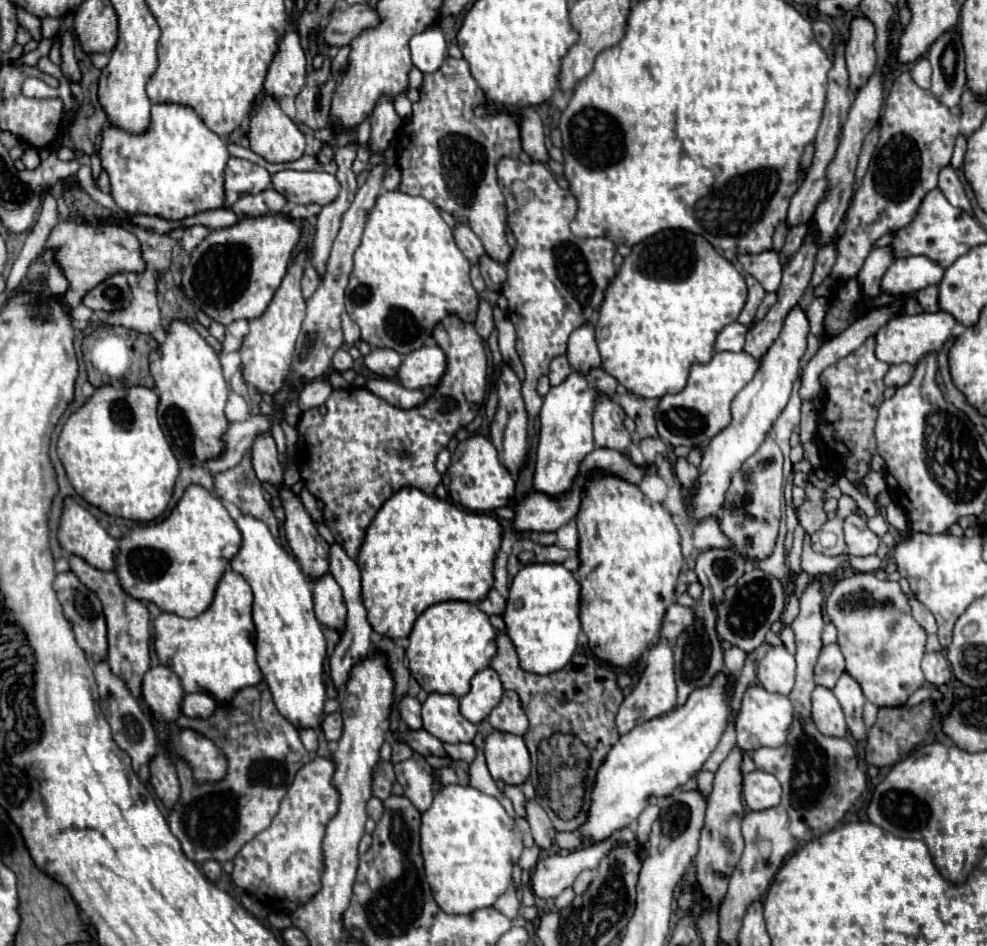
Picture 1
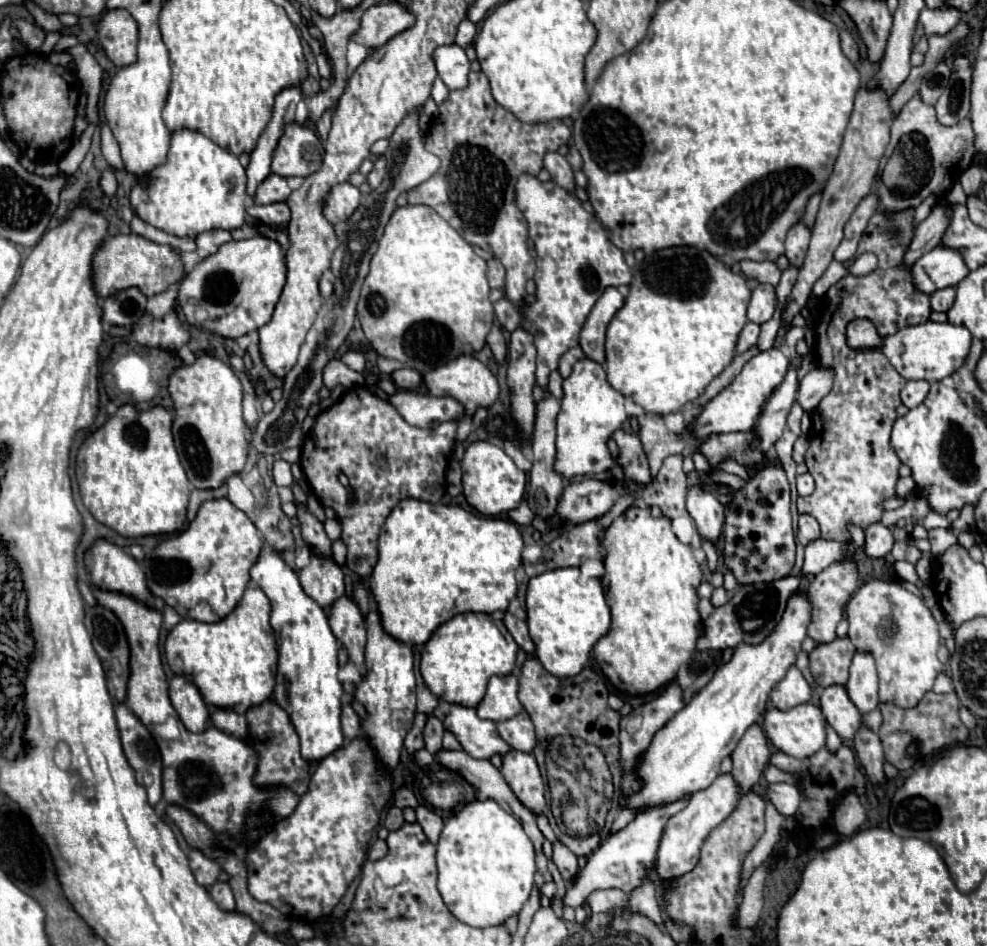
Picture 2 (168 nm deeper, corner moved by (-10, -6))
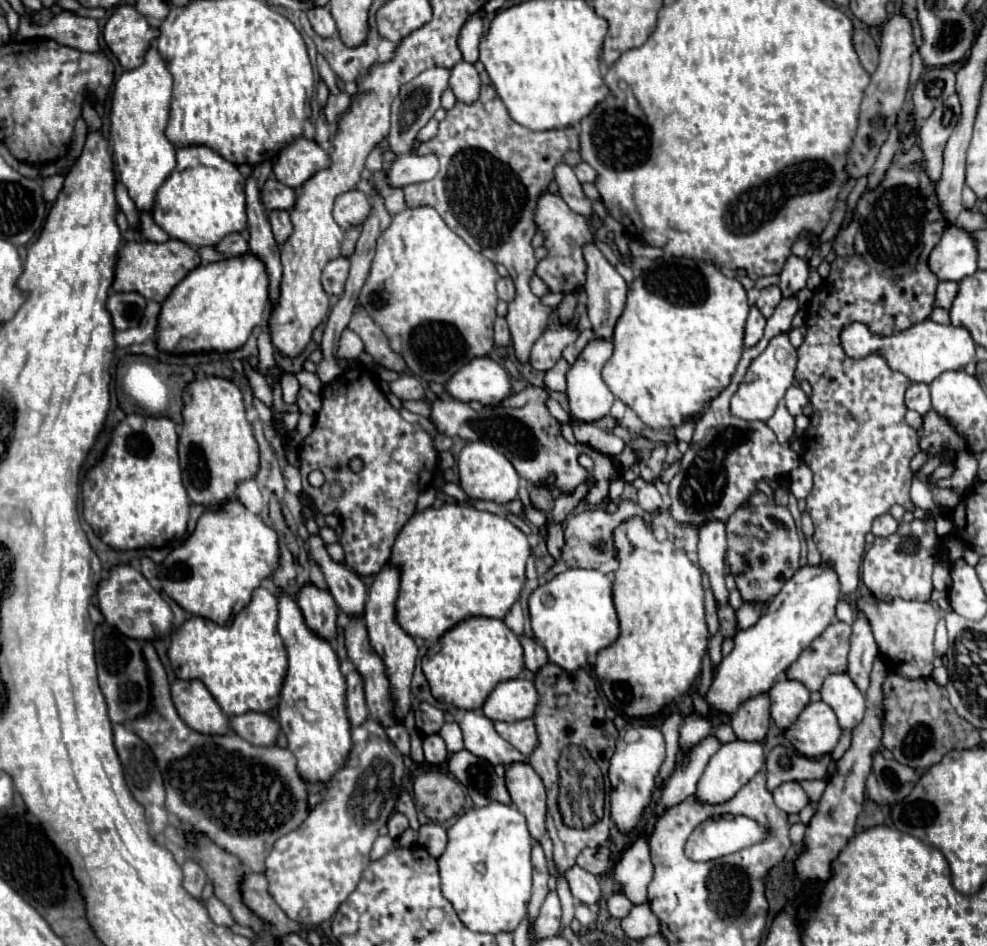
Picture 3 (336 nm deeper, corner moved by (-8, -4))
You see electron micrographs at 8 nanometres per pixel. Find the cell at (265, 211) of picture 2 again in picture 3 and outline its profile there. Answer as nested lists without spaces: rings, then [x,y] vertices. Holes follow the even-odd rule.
[[[271,211],[269,213],[269,221],[271,221],[271,227],[273,227],[275,241],[281,247],[287,241],[287,237],[293,233],[293,225],[291,225],[289,213],[287,211]]]

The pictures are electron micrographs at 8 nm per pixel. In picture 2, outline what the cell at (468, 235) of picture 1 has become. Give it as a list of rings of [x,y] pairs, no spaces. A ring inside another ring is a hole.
[[[499,259],[487,261],[487,279],[489,279],[489,285],[495,289],[501,289],[505,285],[505,269],[499,263]]]

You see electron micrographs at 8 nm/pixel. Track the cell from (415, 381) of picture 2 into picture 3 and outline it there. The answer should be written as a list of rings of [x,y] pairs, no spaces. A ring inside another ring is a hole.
[[[401,375],[397,381],[391,383],[391,391],[403,401],[423,401],[425,399],[423,383],[413,375]]]

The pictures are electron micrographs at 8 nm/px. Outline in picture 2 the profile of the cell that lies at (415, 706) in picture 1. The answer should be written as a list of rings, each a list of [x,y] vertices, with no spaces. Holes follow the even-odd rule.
[[[429,717],[427,723],[425,723],[425,729],[423,729],[423,739],[425,739],[425,749],[429,753],[437,753],[441,749],[441,741],[443,741],[443,735],[445,735],[445,729],[441,725],[441,721],[437,717]]]

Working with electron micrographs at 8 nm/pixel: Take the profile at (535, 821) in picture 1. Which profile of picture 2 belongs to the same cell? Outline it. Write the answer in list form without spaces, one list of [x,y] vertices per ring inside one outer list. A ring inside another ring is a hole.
[[[561,841],[553,843],[553,855],[551,855],[553,863],[557,865],[559,873],[563,875],[565,881],[571,881],[575,877],[575,873],[579,871],[577,865],[577,857],[573,855],[573,851],[569,851],[569,847],[565,847]]]

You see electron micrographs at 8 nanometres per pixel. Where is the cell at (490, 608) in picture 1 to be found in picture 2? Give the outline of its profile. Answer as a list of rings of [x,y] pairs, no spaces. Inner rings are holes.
[[[509,611],[505,613],[503,623],[505,623],[505,627],[509,629],[509,633],[513,635],[513,639],[517,641],[517,645],[523,647],[527,653],[533,653],[535,647],[533,647],[533,641],[531,641],[531,637],[529,637],[529,633],[527,633],[527,623],[521,621],[521,619],[517,619],[517,617],[511,615]]]

